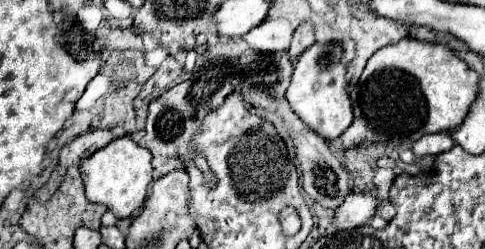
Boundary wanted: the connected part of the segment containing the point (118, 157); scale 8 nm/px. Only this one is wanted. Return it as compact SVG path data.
M132 137L114 139L104 149L84 159L80 165L86 197L92 203L106 205L118 219L132 217L134 211L138 211L144 205L148 189L154 181L150 159L152 159L150 151L140 147L136 141L132 141Z

